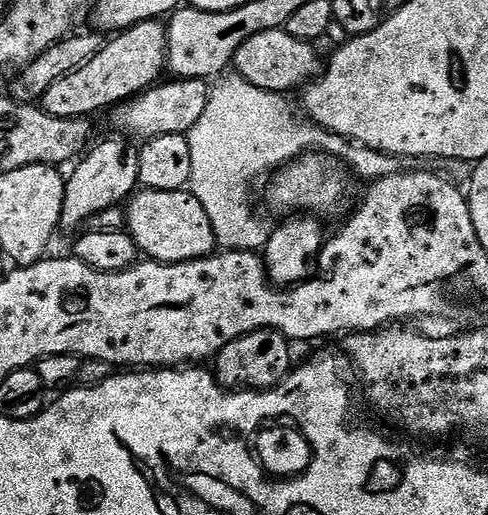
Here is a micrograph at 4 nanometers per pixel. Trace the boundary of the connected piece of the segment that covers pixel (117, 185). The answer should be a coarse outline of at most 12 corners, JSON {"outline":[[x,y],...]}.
{"outline":[[103,140],[68,172],[62,228],[138,190],[138,148]]}

